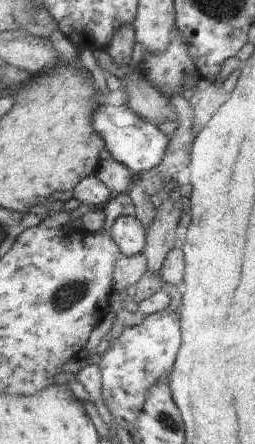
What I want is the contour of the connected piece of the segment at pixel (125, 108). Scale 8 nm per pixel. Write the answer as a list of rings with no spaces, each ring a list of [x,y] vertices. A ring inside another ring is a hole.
[[[129,104],[114,106],[102,105],[95,110],[94,128],[104,137],[107,148],[113,158],[130,167],[137,177],[161,165],[171,145],[168,138],[158,126],[139,115]]]

